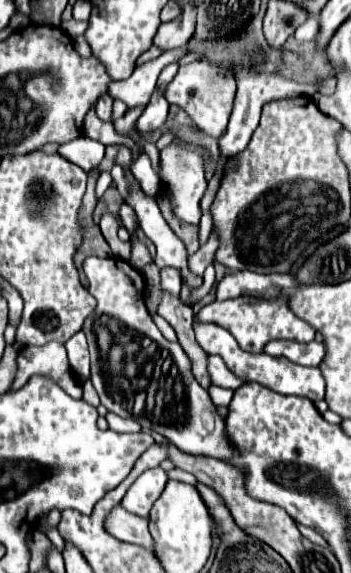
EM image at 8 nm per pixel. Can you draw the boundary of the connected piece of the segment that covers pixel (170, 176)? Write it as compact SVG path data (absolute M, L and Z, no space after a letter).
M172 142L160 152L160 172L162 172L162 188L172 196L172 208L174 214L188 224L200 222L200 202L206 192L206 180L204 180L204 156L200 150L192 146L184 146L178 142Z

